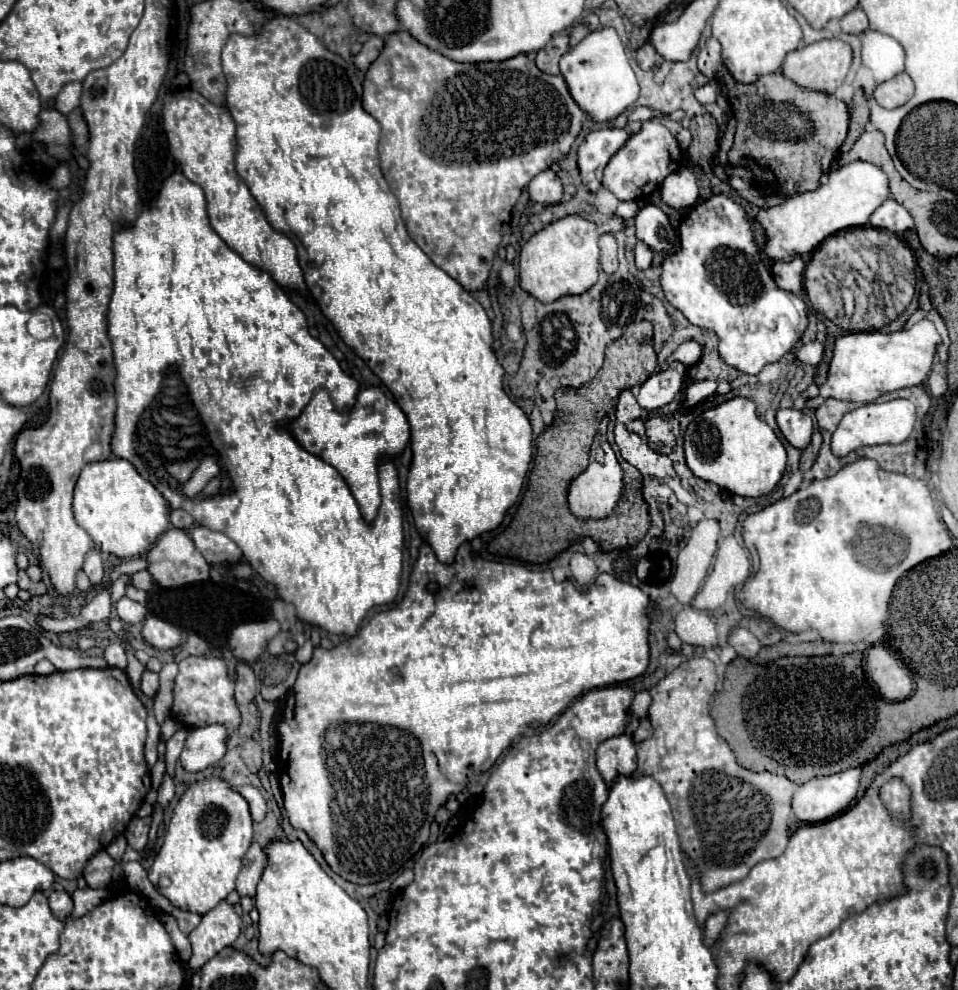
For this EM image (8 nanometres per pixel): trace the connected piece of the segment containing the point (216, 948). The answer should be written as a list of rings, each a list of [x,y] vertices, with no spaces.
[[[222,900],[216,908],[204,914],[200,926],[188,936],[192,944],[192,958],[188,962],[192,972],[198,972],[202,964],[214,958],[222,948],[232,946],[242,932],[242,920],[234,908]]]

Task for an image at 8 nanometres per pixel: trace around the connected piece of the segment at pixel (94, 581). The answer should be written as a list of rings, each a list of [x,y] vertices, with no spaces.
[[[92,550],[88,556],[86,556],[86,562],[84,562],[84,572],[90,580],[92,586],[104,586],[104,580],[106,580],[106,574],[104,574],[104,564],[102,564],[102,558],[96,550]]]

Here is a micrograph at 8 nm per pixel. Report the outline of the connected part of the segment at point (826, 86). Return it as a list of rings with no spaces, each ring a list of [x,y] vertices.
[[[830,38],[830,40],[820,40],[820,42],[814,42],[810,46],[802,46],[794,52],[790,52],[786,56],[786,60],[782,62],[782,74],[788,80],[794,80],[794,84],[798,84],[802,88],[834,94],[834,90],[844,82],[844,78],[850,70],[850,64],[852,64],[850,46],[842,40]]]

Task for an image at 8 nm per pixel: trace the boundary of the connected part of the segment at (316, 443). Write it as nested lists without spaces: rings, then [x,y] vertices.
[[[324,388],[316,390],[302,416],[290,424],[292,434],[298,442],[312,454],[320,456],[324,462],[334,466],[348,482],[352,496],[356,498],[362,516],[370,522],[374,520],[380,506],[380,484],[378,484],[378,464],[380,456],[398,456],[410,440],[410,428],[404,412],[396,402],[388,400],[380,388],[360,390],[356,406],[350,412],[338,412]]]

